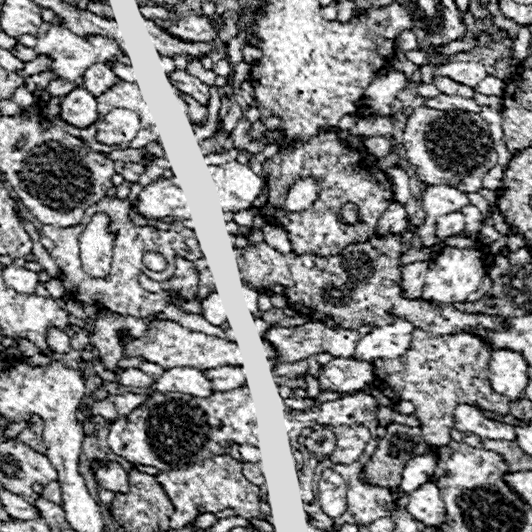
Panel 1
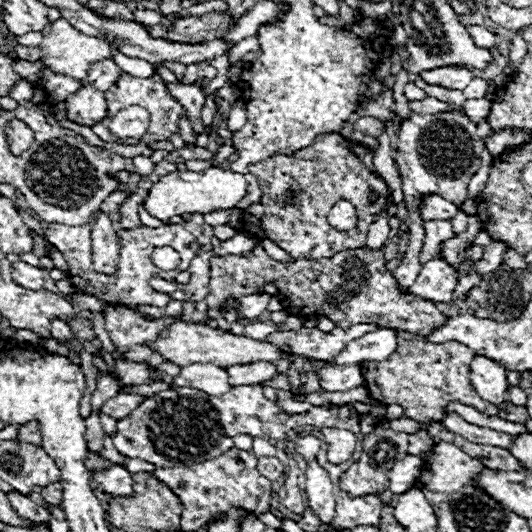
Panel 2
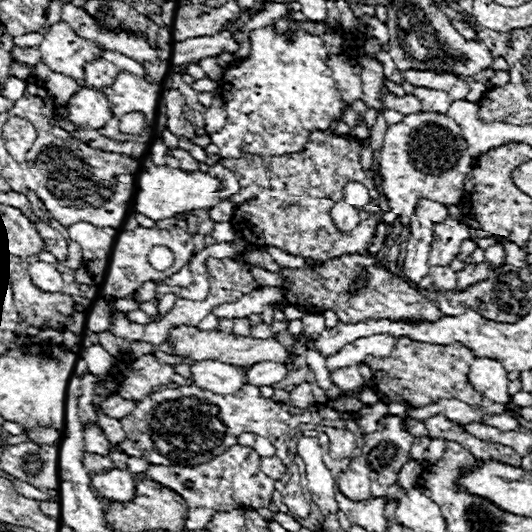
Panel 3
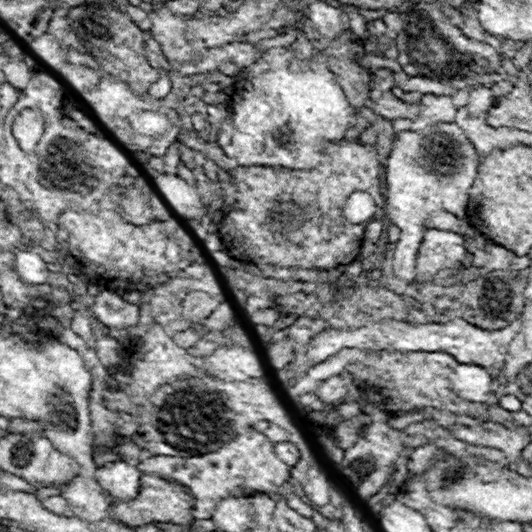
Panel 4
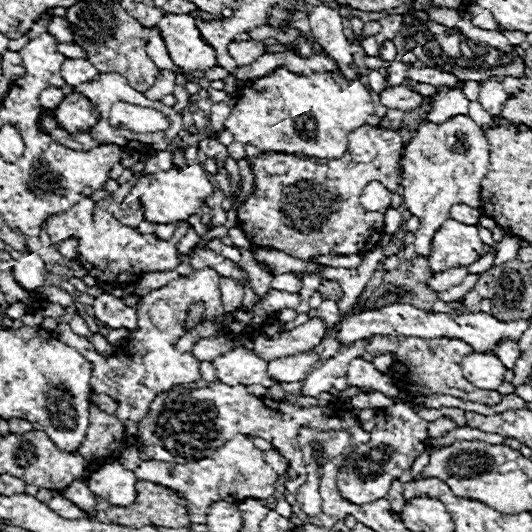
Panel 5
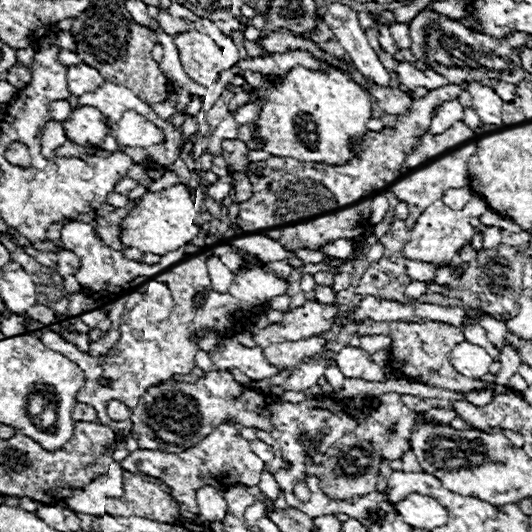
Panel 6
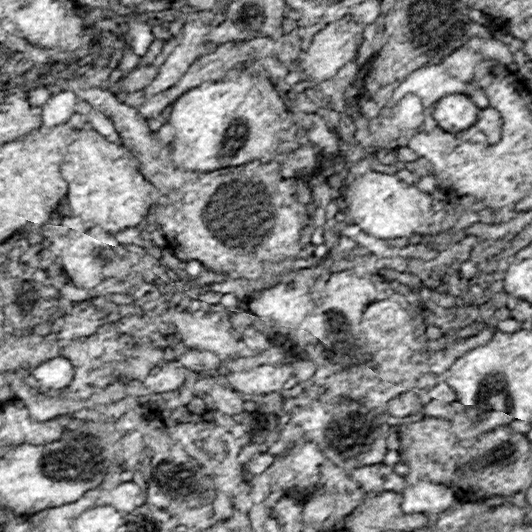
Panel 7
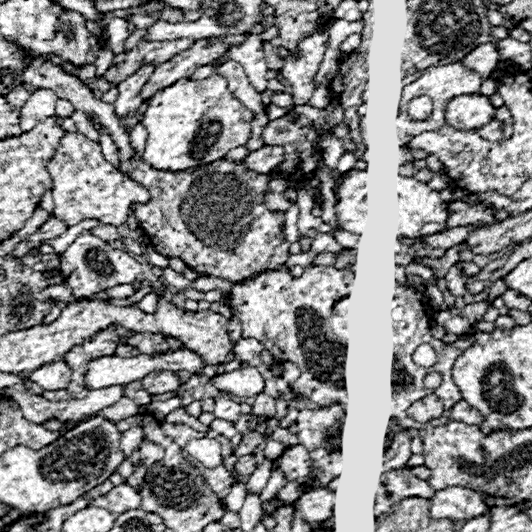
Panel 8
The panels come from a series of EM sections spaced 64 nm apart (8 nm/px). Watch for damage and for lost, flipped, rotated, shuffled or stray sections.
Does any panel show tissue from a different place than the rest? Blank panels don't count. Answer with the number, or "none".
none

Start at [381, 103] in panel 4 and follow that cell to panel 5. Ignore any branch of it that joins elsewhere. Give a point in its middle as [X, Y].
[399, 98]

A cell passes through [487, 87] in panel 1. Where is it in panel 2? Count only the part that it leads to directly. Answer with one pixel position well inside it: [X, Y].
[476, 89]

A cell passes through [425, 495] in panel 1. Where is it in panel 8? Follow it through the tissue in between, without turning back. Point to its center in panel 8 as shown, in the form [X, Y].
[90, 523]

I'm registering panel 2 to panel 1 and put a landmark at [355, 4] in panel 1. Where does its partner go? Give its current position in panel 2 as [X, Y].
[353, 5]

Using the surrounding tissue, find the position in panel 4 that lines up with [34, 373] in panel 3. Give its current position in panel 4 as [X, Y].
[23, 365]

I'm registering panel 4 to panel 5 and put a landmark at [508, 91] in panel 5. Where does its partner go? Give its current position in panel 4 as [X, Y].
[495, 99]

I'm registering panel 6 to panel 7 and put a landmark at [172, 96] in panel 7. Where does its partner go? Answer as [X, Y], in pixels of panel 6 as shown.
[371, 90]

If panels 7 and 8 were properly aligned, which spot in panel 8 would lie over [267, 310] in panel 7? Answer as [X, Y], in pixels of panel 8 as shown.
[247, 306]

